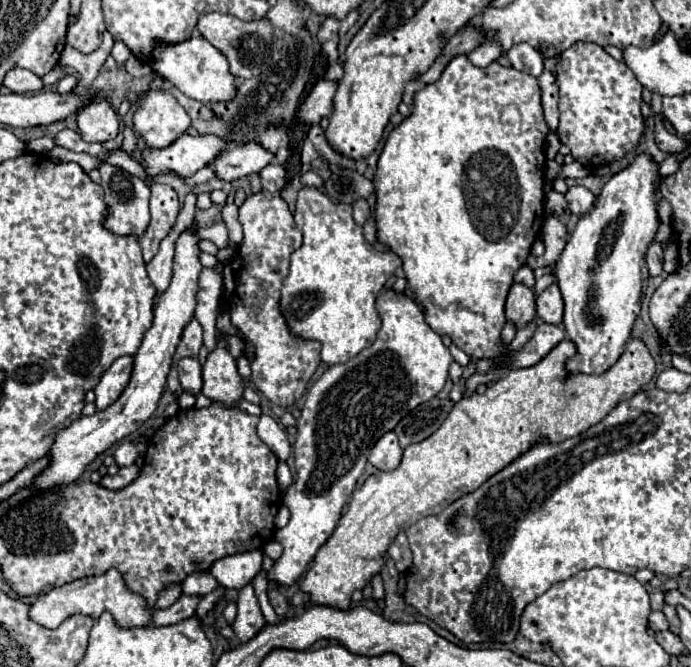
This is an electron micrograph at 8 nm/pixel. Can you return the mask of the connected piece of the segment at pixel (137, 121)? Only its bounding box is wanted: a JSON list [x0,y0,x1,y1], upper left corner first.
[133,92,191,148]

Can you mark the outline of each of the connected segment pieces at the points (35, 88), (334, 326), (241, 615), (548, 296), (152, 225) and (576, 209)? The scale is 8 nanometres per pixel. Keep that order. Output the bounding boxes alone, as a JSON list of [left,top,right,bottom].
[[3,68,43,94],[281,188,401,366],[233,586,265,644],[537,282,563,326],[139,182,179,262],[565,186,595,216]]

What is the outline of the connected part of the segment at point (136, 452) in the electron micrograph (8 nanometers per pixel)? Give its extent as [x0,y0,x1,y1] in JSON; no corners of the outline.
[113,442,147,466]

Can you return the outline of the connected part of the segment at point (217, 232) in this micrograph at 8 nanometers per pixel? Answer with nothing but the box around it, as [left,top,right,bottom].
[197,222,229,248]

